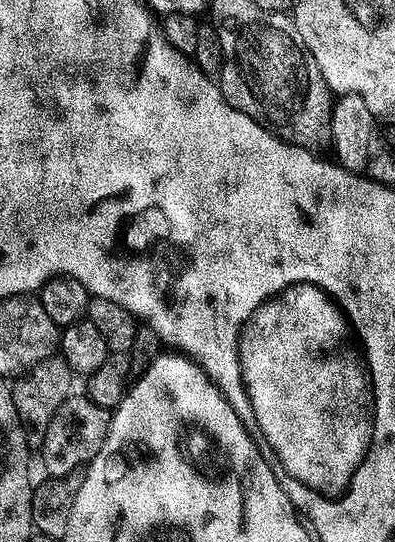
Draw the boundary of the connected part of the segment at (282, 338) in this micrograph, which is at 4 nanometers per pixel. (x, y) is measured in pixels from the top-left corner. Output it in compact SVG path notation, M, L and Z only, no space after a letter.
M287 279L283 287L275 287L275 291L267 291L243 319L239 319L239 327L235 327L235 375L239 375L239 387L243 387L243 395L247 395L247 407L251 407L251 419L255 419L255 431L259 431L259 439L267 443L267 451L275 455L275 463L283 467L283 475L287 479L295 479L303 491L311 491L315 499L323 499L323 503L343 503L351 491L355 491L355 479L363 475L363 463L371 459L371 451L375 451L375 431L379 431L379 387L375 387L375 367L371 367L371 351L367 351L367 339L363 339L363 331L359 331L359 323L355 323L355 315L347 311L347 303L327 287L327 283L319 283L319 279Z

